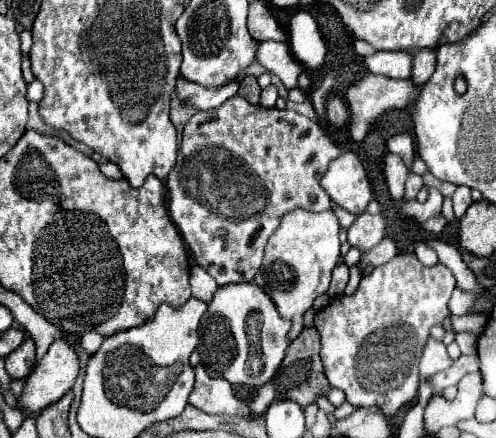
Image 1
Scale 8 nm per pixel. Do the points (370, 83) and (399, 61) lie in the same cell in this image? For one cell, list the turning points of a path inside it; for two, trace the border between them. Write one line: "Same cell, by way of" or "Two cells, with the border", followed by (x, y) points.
Two cells, with the border (369, 72), (381, 76), (386, 76), (387, 78), (410, 79)

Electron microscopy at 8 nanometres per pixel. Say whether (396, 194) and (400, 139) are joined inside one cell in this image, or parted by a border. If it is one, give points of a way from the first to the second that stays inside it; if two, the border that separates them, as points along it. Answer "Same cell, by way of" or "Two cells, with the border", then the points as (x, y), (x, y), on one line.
Two cells, with the border (388, 153), (393, 153), (397, 154), (397, 156), (400, 156), (403, 159), (403, 162), (406, 164), (406, 167), (408, 167), (408, 171), (410, 173)

